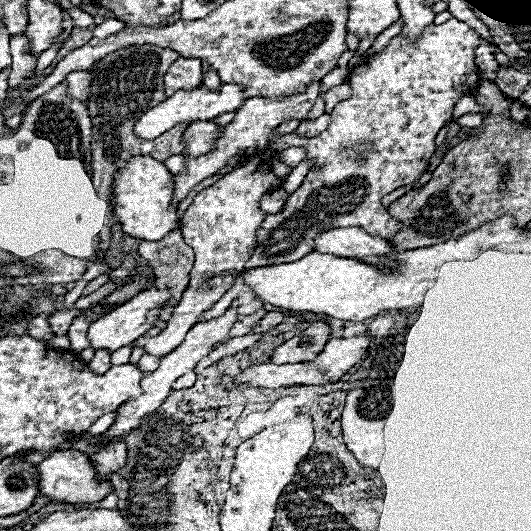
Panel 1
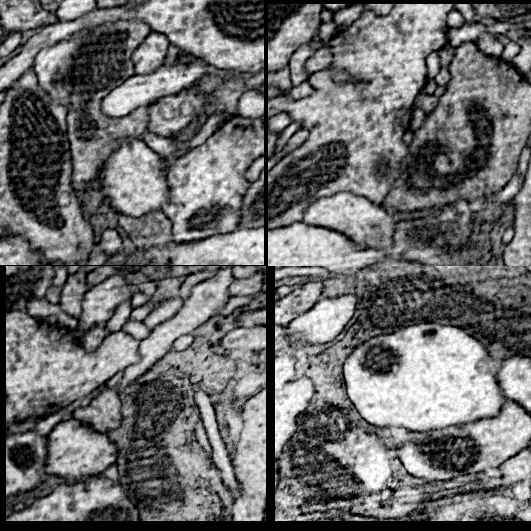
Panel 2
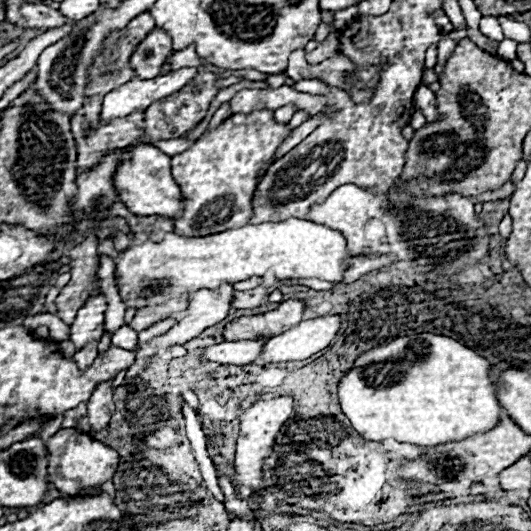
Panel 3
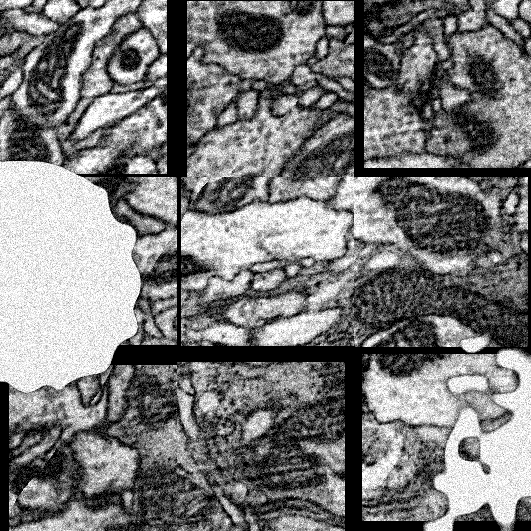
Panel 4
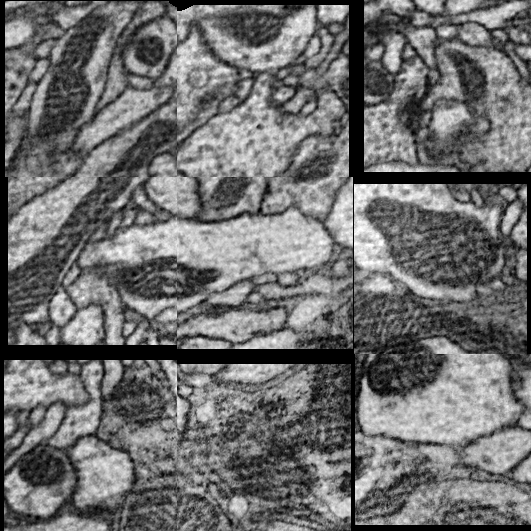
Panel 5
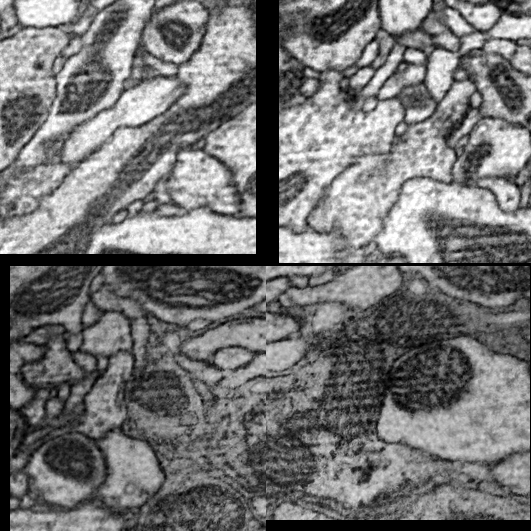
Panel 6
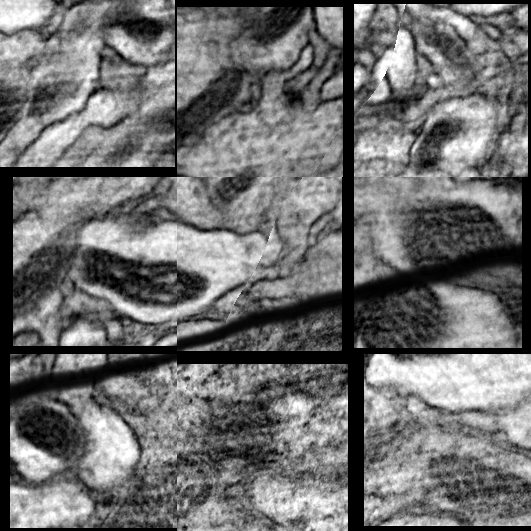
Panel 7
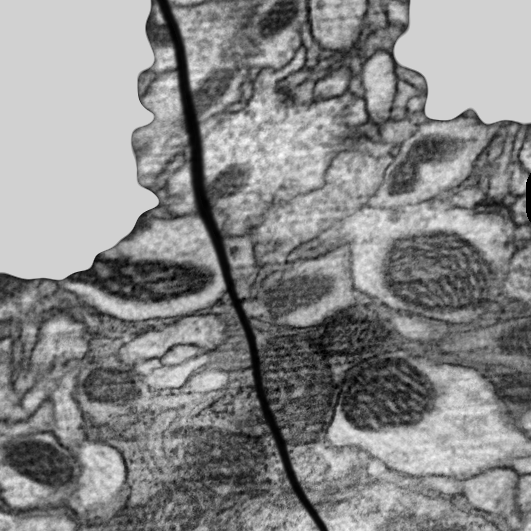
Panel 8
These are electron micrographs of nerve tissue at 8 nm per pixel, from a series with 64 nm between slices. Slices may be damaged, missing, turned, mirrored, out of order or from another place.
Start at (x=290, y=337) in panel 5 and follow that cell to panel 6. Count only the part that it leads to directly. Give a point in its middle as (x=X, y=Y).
(x=279, y=356)

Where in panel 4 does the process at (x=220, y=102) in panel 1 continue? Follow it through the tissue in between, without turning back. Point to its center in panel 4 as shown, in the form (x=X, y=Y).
(x=113, y=107)

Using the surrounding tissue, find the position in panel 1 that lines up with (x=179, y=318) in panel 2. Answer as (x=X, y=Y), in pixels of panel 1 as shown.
(x=185, y=354)

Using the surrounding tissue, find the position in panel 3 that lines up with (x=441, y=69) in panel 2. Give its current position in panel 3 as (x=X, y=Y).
(x=439, y=66)

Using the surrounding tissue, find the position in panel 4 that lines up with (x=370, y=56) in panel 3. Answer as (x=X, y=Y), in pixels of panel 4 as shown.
(x=387, y=37)

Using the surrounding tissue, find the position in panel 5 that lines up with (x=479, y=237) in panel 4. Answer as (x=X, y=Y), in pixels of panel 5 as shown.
(x=472, y=261)

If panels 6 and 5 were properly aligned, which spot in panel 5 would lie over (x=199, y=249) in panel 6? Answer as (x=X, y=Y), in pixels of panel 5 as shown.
(x=180, y=254)

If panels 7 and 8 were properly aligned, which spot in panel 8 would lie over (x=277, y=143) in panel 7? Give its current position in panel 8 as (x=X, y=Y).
(x=265, y=142)

